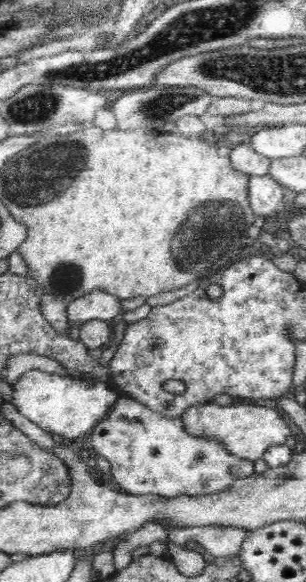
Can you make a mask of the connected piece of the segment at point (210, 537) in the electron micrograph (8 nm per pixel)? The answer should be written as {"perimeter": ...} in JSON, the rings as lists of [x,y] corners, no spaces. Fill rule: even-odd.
{"perimeter":[[[200,525],[180,529],[166,529],[168,541],[185,547],[188,541],[195,541],[210,551],[214,557],[232,557],[239,553],[245,537],[250,533],[241,527],[221,525]]]}

